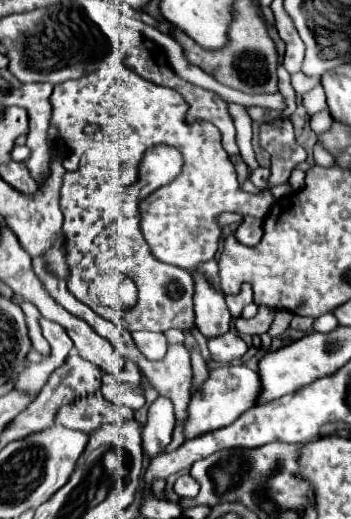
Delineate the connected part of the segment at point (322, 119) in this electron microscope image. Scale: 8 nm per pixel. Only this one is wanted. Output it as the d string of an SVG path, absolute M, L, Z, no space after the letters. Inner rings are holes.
M327 110L316 113L310 119L310 126L317 135L327 131L331 127L332 123L333 118Z

